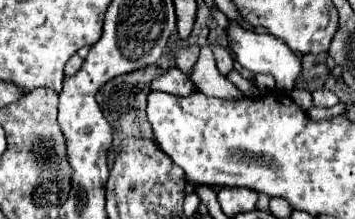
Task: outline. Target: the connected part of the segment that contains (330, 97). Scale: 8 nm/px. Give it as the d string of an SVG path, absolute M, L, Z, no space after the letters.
M317 89L317 91L311 91L311 97L313 97L313 105L317 107L333 107L339 103L337 95L331 93L329 89Z

